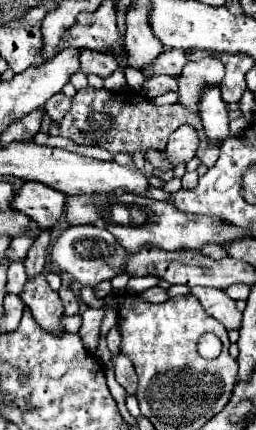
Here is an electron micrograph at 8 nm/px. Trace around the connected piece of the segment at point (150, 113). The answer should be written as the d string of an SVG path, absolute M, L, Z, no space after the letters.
M91 86L87 90L79 90L71 102L73 102L71 110L60 121L51 123L49 135L69 138L81 146L99 146L111 154L117 154L117 152L125 152L125 154L143 152L145 154L151 148L161 152L167 146L171 132L175 132L181 124L193 124L201 136L197 156L209 168L217 162L219 148L207 144L199 116L193 112L187 112L187 108L183 108L179 102L171 106L155 106L147 98L131 90L111 94L105 88L95 90Z

